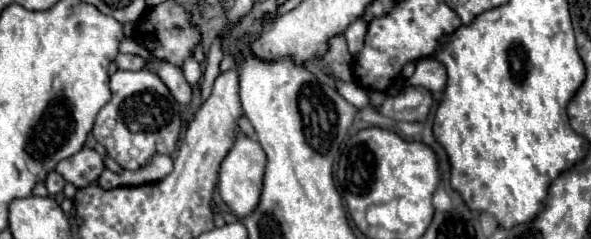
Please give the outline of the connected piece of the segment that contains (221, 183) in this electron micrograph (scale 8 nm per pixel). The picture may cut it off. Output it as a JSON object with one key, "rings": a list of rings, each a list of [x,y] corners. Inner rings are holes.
{"rings":[[[238,134],[234,140],[234,146],[222,160],[220,172],[218,172],[218,192],[238,218],[248,216],[248,212],[256,208],[256,200],[260,200],[262,178],[264,178],[264,150],[254,138],[248,138],[246,134]]]}

